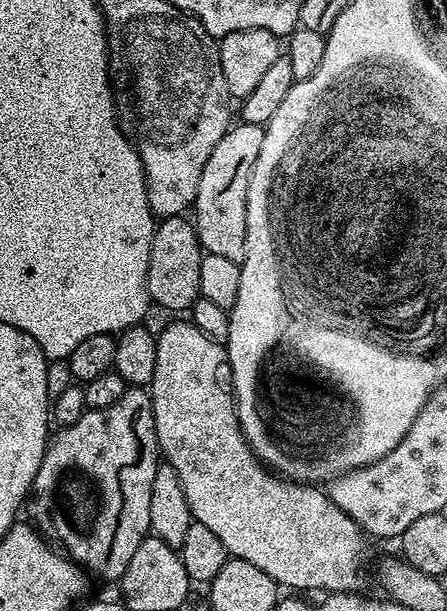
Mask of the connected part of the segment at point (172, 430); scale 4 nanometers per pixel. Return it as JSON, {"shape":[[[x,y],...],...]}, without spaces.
{"shape":[[[190,320],[172,322],[164,331],[159,331],[156,347],[158,364],[154,364],[150,383],[156,439],[163,461],[178,472],[193,519],[206,524],[206,528],[222,540],[231,557],[246,560],[254,564],[254,568],[262,568],[262,572],[281,587],[289,586],[292,589],[289,591],[324,590],[338,594],[363,591],[368,576],[370,580],[370,570],[368,574],[364,567],[369,539],[360,525],[350,520],[350,516],[346,516],[346,512],[342,512],[342,508],[338,508],[323,489],[287,481],[260,461],[240,430],[236,399],[232,396],[232,374],[226,369],[228,356],[225,347],[210,340],[210,336]]]}

